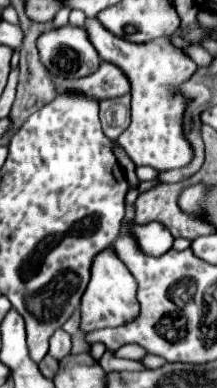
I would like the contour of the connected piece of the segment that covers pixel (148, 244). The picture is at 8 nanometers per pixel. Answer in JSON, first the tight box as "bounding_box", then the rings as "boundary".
{"bounding_box":[131,223,173,257],"boundary":[[[133,223],[131,231],[133,231],[137,245],[147,256],[159,257],[172,248],[173,237],[164,225],[159,225],[159,223],[135,225]]]}

